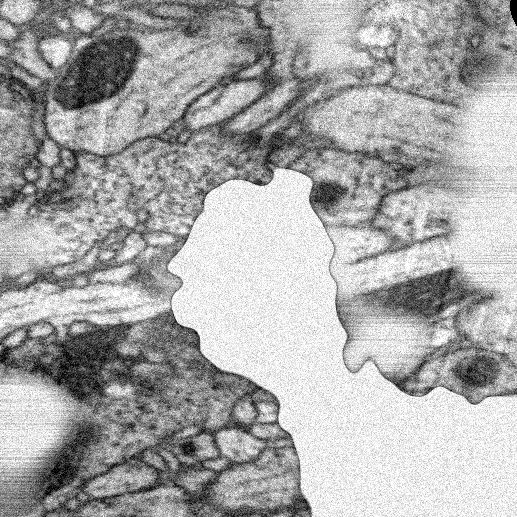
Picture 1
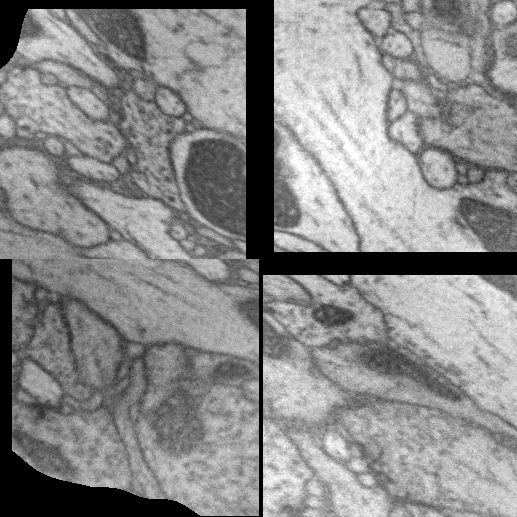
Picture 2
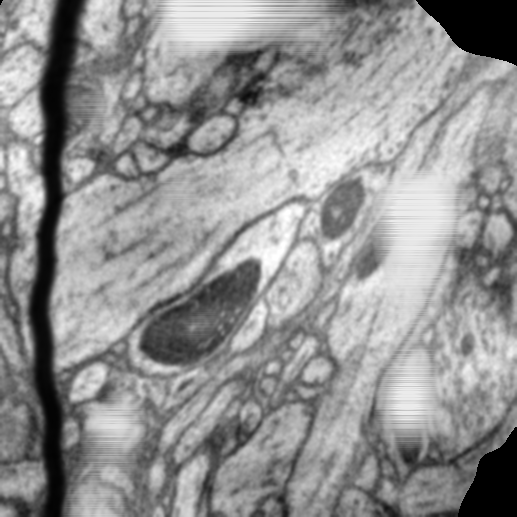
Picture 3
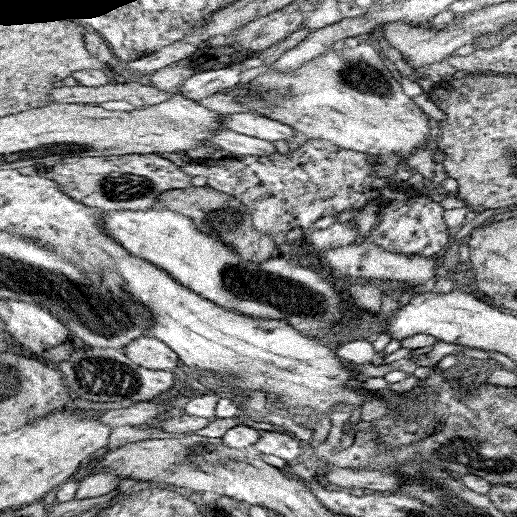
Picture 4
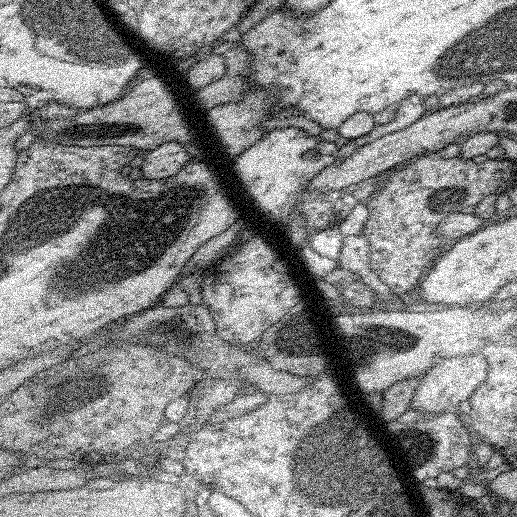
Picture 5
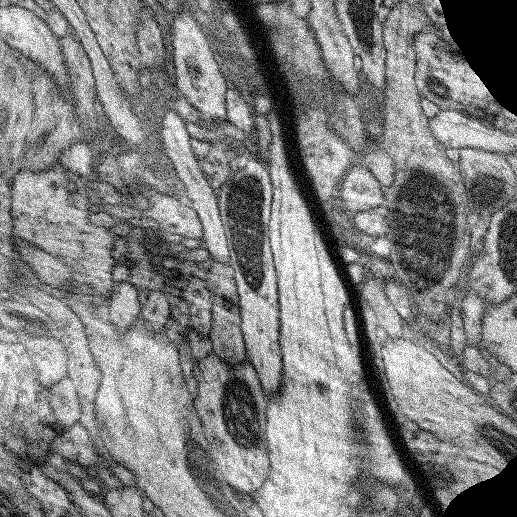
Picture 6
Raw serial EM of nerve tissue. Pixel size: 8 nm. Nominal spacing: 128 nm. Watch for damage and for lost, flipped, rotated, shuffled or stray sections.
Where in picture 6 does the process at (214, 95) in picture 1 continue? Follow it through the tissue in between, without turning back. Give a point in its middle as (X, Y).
(124, 308)

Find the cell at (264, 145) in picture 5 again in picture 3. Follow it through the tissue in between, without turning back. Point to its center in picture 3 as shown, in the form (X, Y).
(193, 333)

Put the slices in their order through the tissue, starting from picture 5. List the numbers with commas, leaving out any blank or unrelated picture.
5, 2, 3, 6, 4, 1

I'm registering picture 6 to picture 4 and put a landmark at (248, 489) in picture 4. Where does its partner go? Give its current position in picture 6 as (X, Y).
(441, 181)

